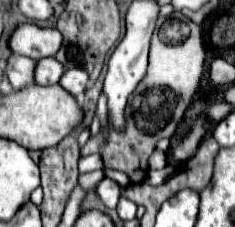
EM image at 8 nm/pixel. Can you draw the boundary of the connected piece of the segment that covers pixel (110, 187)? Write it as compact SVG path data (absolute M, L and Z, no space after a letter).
M103 178L97 186L97 194L107 208L115 208L117 202L119 202L119 196L121 196L119 194L119 184L113 182L111 178Z

